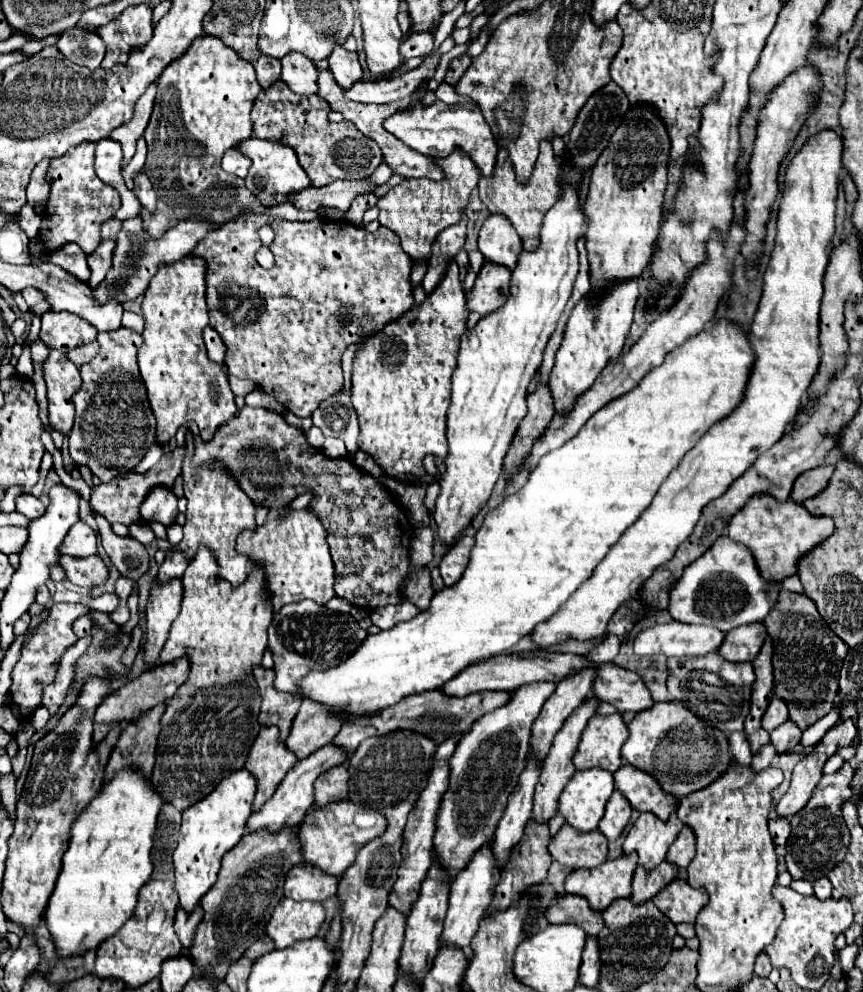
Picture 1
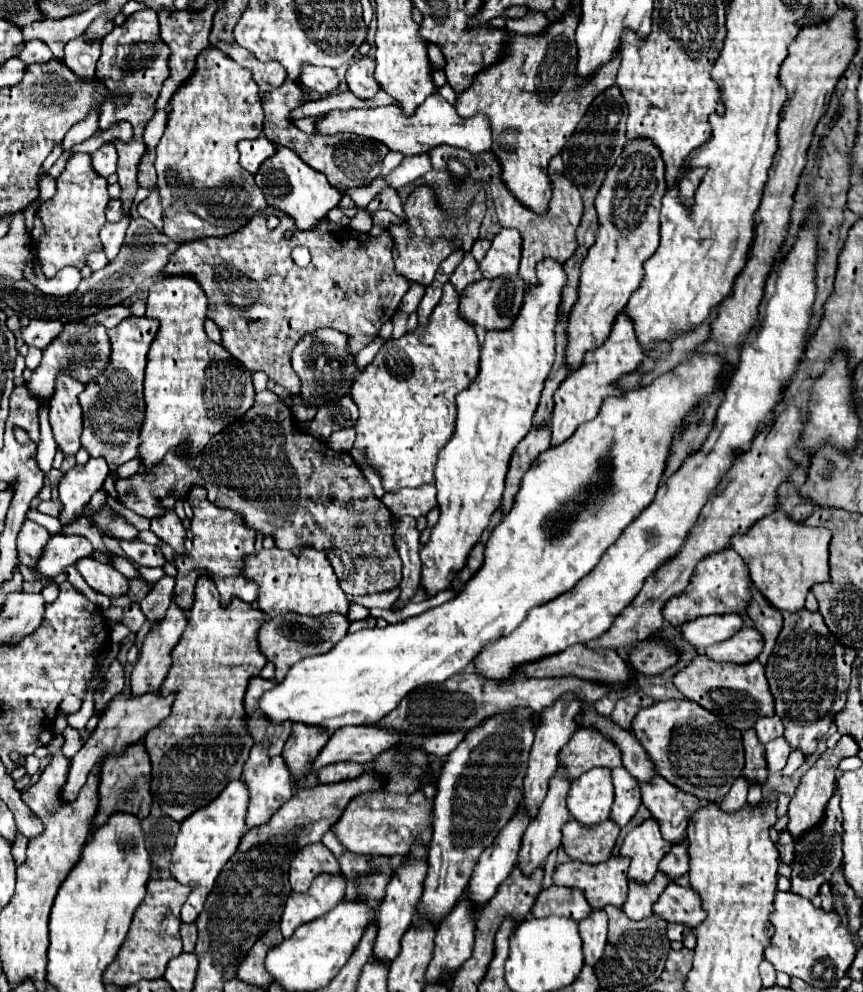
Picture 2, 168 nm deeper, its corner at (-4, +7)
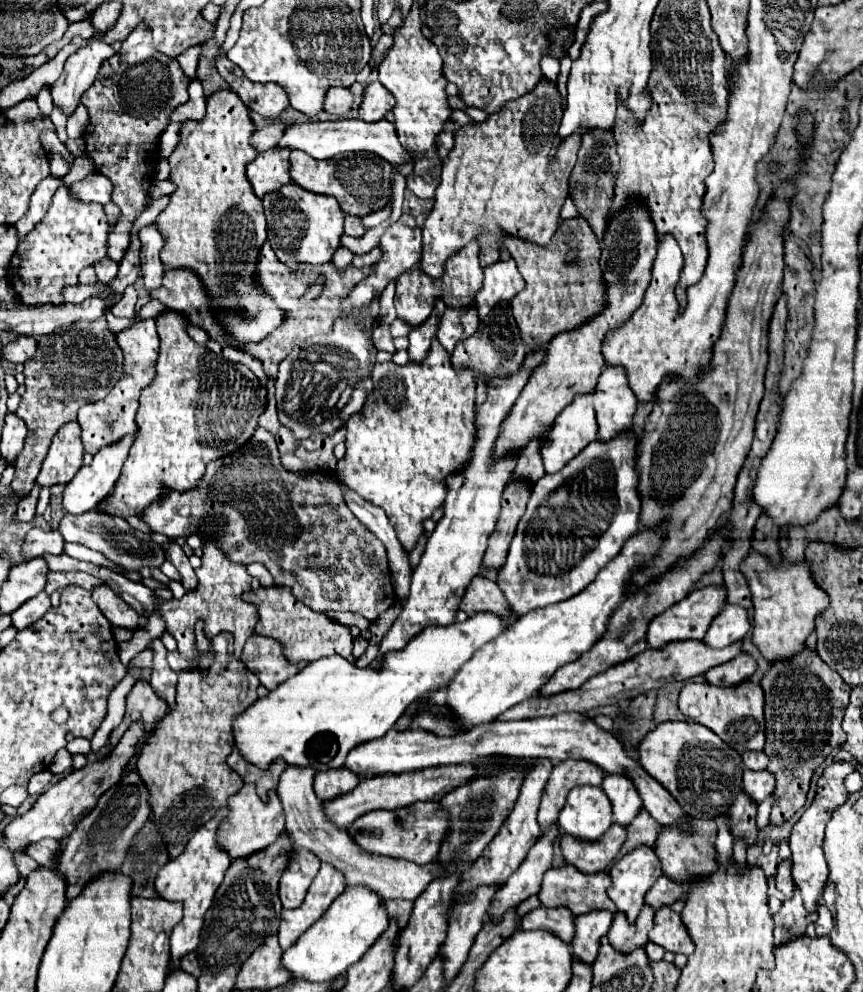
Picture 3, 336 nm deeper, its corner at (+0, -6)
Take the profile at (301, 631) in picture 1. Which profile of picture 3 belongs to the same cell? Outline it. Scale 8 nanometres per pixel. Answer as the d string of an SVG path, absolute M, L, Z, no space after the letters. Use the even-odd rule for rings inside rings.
M251 635L243 647L241 661L245 667L255 673L269 691L277 689L285 679L293 677L297 673L297 665L289 663L285 657L285 649L277 639L263 637L263 635Z

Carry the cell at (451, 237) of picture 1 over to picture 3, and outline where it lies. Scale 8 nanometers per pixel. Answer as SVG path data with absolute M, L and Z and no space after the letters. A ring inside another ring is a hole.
M415 327L415 329L409 333L409 355L411 355L409 359L421 361L423 355L429 351L429 345L431 345L431 341L425 339L425 337L421 335L421 331Z

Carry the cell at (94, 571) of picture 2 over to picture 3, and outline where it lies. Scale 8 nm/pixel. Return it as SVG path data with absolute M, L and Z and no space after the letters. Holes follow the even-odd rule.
M97 585L91 589L91 597L99 611L117 627L127 627L127 629L137 629L139 627L139 615L123 603L107 585Z

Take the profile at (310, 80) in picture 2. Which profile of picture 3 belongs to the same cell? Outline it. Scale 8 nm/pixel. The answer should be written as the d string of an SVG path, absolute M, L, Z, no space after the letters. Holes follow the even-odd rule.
M331 87L325 93L325 101L323 101L323 109L331 115L337 117L345 117L347 111L353 105L353 97L349 93L349 89L339 89L339 87Z

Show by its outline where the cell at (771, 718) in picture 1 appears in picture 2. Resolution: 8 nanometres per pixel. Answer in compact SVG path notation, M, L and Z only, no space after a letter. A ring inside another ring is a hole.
M771 716L771 718L759 718L759 722L755 724L755 732L761 744L767 744L775 738L779 738L783 734L783 724L779 716Z

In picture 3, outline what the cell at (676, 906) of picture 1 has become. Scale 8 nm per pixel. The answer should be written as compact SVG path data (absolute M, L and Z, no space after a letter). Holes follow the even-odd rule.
M667 905L655 913L655 927L649 933L649 941L665 947L667 951L683 955L691 955L695 949L691 935L681 921L681 915Z

